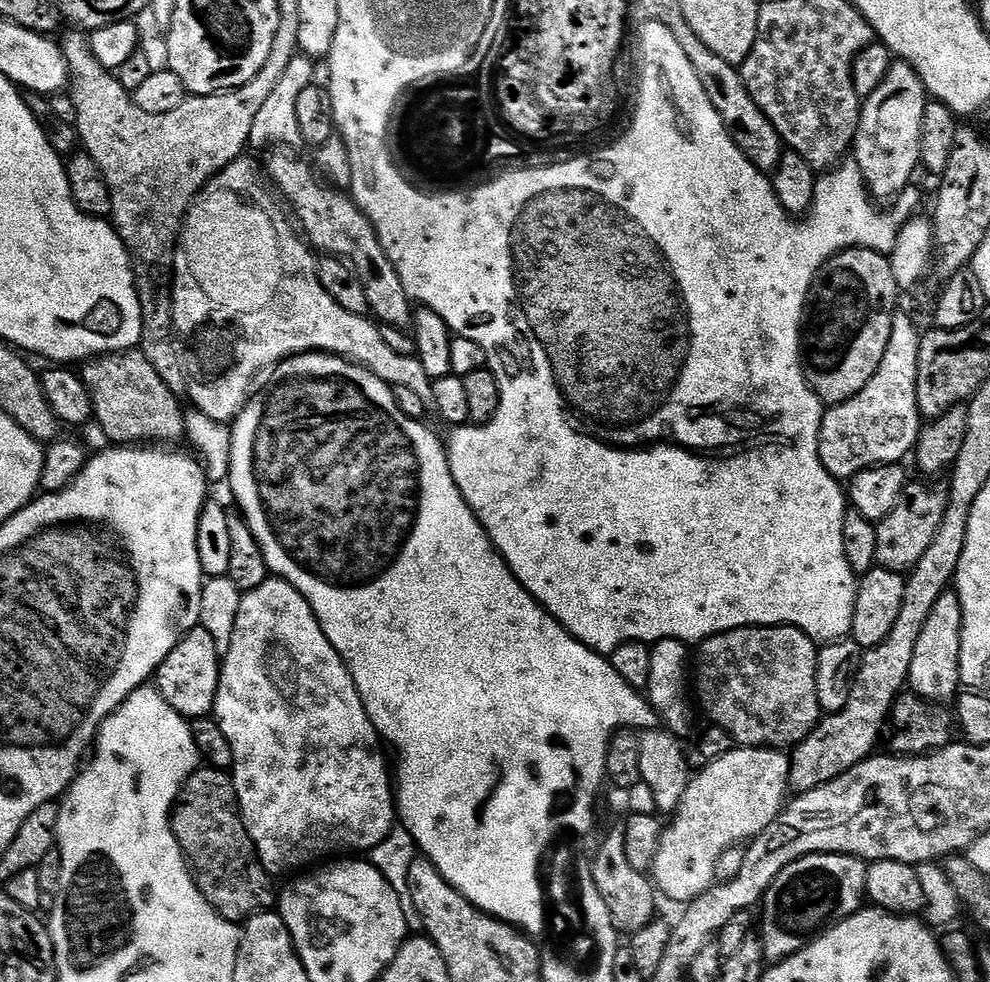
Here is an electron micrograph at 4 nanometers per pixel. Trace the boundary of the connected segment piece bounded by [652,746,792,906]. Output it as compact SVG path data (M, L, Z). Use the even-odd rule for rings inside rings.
M733 747L733 752L717 755L704 768L699 769L689 779L686 794L682 794L682 802L676 808L669 823L664 829L656 861L652 867L654 884L661 893L664 892L680 906L687 906L712 887L716 880L714 862L722 858L727 848L735 848L745 842L751 842L761 836L780 815L785 807L784 795L789 795L788 775L792 761L787 751L778 748Z

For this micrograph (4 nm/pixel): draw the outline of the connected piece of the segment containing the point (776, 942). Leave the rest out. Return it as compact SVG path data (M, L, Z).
M819 852L790 862L764 893L758 939L764 947L765 961L788 959L801 952L817 934L859 912L866 900L867 873L865 861L837 852Z

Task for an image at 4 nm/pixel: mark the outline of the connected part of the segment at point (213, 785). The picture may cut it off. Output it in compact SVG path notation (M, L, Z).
M201 766L188 777L172 810L172 833L176 835L176 841L179 842L184 859L188 861L194 873L201 894L206 898L206 902L210 902L210 906L214 906L214 910L223 920L247 922L251 916L267 912L277 903L277 889L272 889L273 877L269 876L262 866L260 856L256 852L256 843L246 830L244 819L240 816L240 803L236 801L236 788L227 771Z

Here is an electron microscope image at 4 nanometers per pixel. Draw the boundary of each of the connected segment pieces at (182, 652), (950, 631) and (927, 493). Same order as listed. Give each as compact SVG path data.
M197 626L190 629L174 646L174 650L170 650L170 654L160 663L159 668L156 669L154 687L162 694L167 704L174 706L174 710L178 710L180 716L185 718L207 717L216 707L221 663L222 654L214 646L214 638L210 638L210 634L206 634L204 628Z
M954 590L943 592L934 602L934 610L930 610L930 618L926 618L926 626L922 626L922 634L918 634L918 646L914 646L914 662L910 662L907 683L915 695L933 702L955 701L961 691L960 655L962 654L962 606L958 594Z
M910 482L898 498L898 506L886 514L886 518L875 525L877 534L877 552L875 563L879 567L907 574L926 554L930 542L934 542L934 534L938 534L938 526L942 526L942 518L948 509L948 494L943 487L931 488L928 484Z

